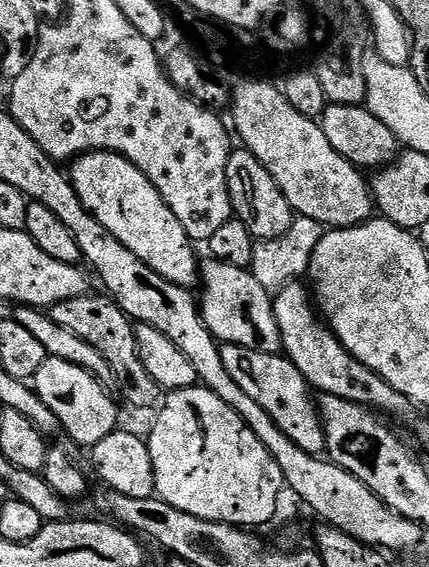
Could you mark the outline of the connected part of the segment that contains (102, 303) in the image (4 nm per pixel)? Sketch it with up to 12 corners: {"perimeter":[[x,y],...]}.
{"perimeter":[[80,294],[49,318],[87,340],[135,409],[163,391],[143,368],[135,323],[112,298]]}

